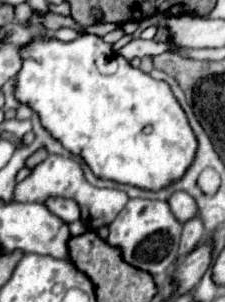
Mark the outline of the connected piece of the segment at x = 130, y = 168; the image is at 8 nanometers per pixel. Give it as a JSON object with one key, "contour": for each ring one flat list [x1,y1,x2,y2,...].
{"contour":[[79,34,79,38,69,44,35,38,21,50,21,54,23,68,17,74,17,98,23,104,29,104,39,114,41,124,63,144,65,150,73,156,81,156,95,176,143,190,163,190,185,176,195,160,197,138,169,84,151,78,139,68,133,68,121,56,117,56,119,70,115,76,101,74,97,68,97,58,103,54,113,54,113,50,111,44,103,42,95,34]]}

